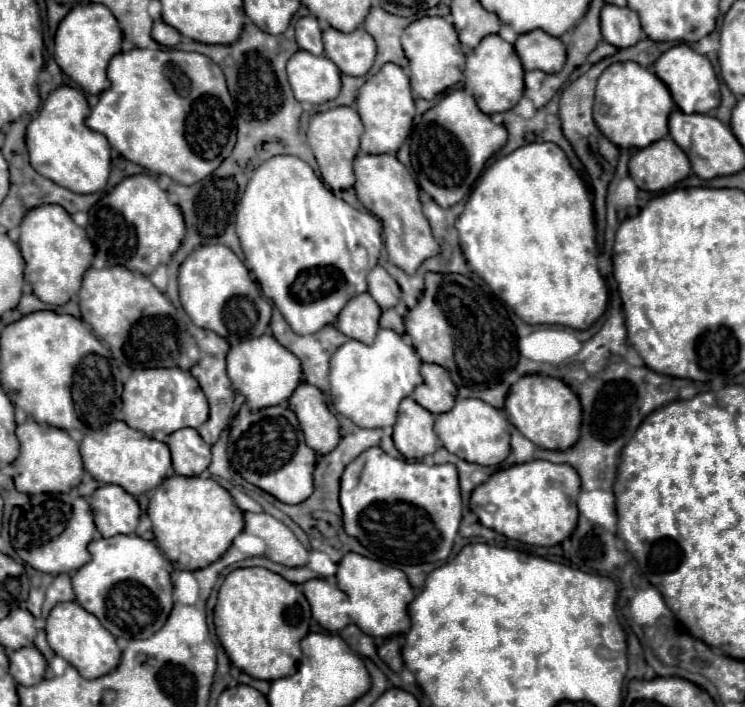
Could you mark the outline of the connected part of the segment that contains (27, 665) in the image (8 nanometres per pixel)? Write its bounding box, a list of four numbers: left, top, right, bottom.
[9,647,47,685]

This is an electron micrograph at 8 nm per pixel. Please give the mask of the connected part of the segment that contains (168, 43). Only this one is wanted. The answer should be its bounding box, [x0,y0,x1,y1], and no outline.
[153,21,181,47]

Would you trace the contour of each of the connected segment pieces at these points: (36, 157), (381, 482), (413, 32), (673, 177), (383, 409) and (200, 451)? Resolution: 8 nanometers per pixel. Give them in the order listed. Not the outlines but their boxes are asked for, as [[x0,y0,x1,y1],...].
[[25,85,111,193],[341,447,461,561],[401,16,465,99],[629,137,691,191],[329,329,423,427],[167,429,211,475]]

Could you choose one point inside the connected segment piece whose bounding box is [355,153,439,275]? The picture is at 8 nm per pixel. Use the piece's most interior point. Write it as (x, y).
(384, 186)

